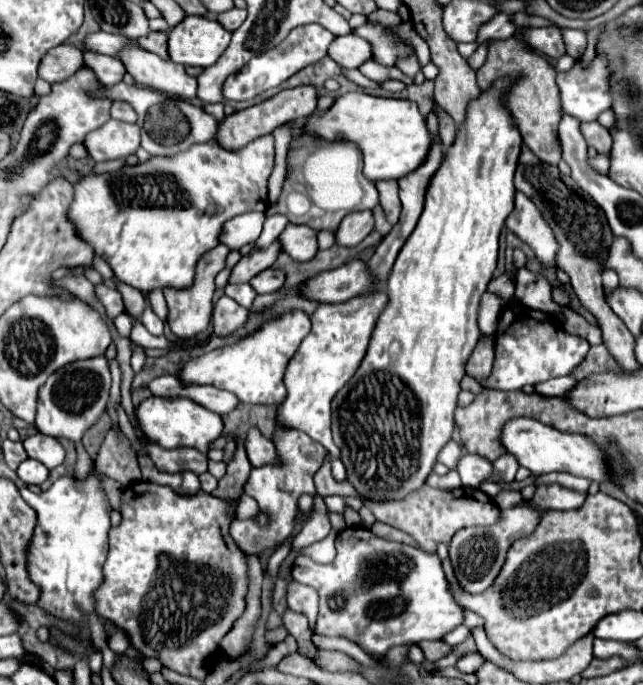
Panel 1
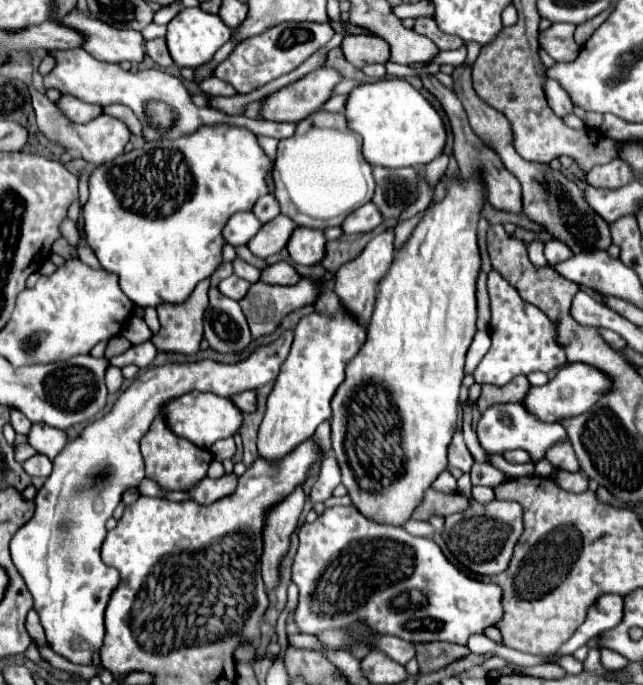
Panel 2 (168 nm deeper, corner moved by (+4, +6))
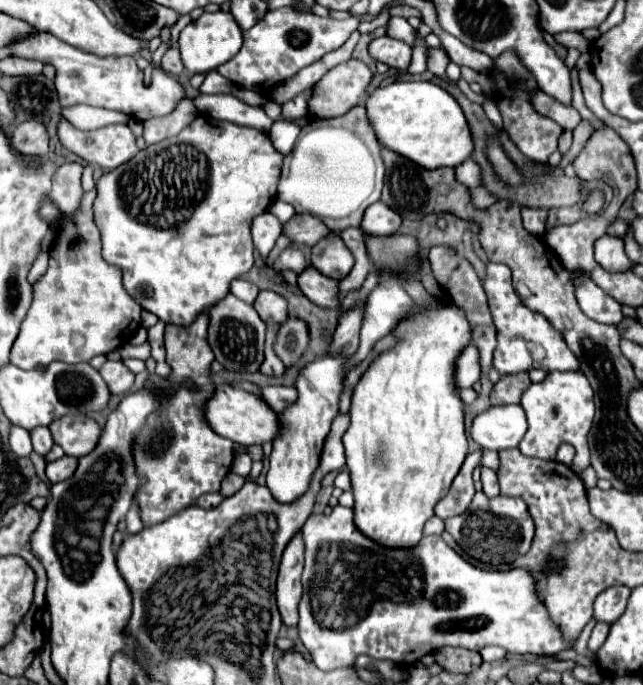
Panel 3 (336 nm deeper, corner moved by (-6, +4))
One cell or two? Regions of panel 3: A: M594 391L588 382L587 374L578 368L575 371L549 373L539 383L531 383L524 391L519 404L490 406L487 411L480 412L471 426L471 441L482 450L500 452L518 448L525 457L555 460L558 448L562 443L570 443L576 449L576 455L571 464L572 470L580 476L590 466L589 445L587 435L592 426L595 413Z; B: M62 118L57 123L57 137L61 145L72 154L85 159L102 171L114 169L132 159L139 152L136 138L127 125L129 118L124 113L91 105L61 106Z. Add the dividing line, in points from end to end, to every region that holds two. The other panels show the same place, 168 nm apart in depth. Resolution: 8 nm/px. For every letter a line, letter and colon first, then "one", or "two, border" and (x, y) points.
A: two, border (519, 403), (525, 414), (527, 428), (517, 447)
B: two, border (63, 117), (80, 129), (95, 129), (115, 122), (126, 124)

